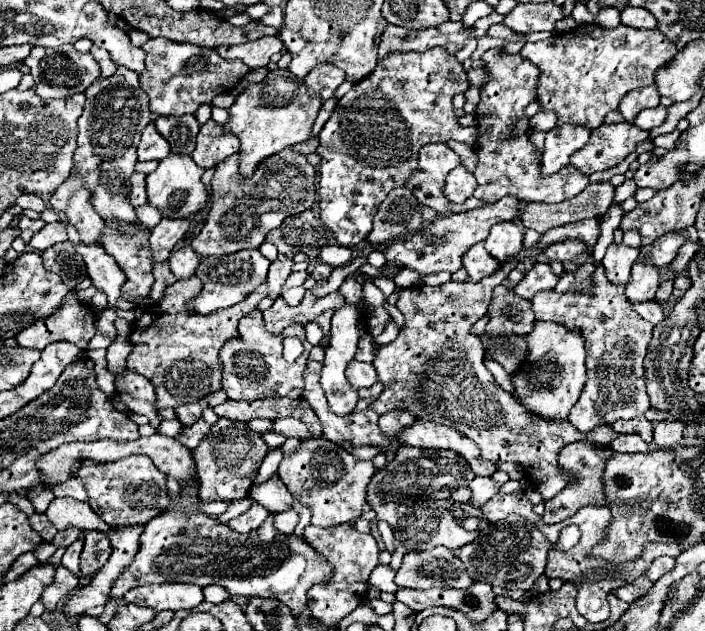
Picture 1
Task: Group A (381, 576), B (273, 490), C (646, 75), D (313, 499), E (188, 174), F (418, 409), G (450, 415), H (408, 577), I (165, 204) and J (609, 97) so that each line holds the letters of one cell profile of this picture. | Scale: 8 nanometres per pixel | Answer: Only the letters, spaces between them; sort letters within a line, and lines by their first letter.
A
B
C J
D
E I
F G
H

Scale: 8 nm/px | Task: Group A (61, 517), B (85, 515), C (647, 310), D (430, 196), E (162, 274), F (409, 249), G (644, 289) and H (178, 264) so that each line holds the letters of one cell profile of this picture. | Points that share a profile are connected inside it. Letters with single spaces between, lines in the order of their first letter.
A B
C
D
E
F
G
H

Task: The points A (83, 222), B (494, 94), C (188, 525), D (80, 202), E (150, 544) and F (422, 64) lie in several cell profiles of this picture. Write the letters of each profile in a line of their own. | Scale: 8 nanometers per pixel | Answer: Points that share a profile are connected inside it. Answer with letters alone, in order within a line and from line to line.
A D
B
C E
F

